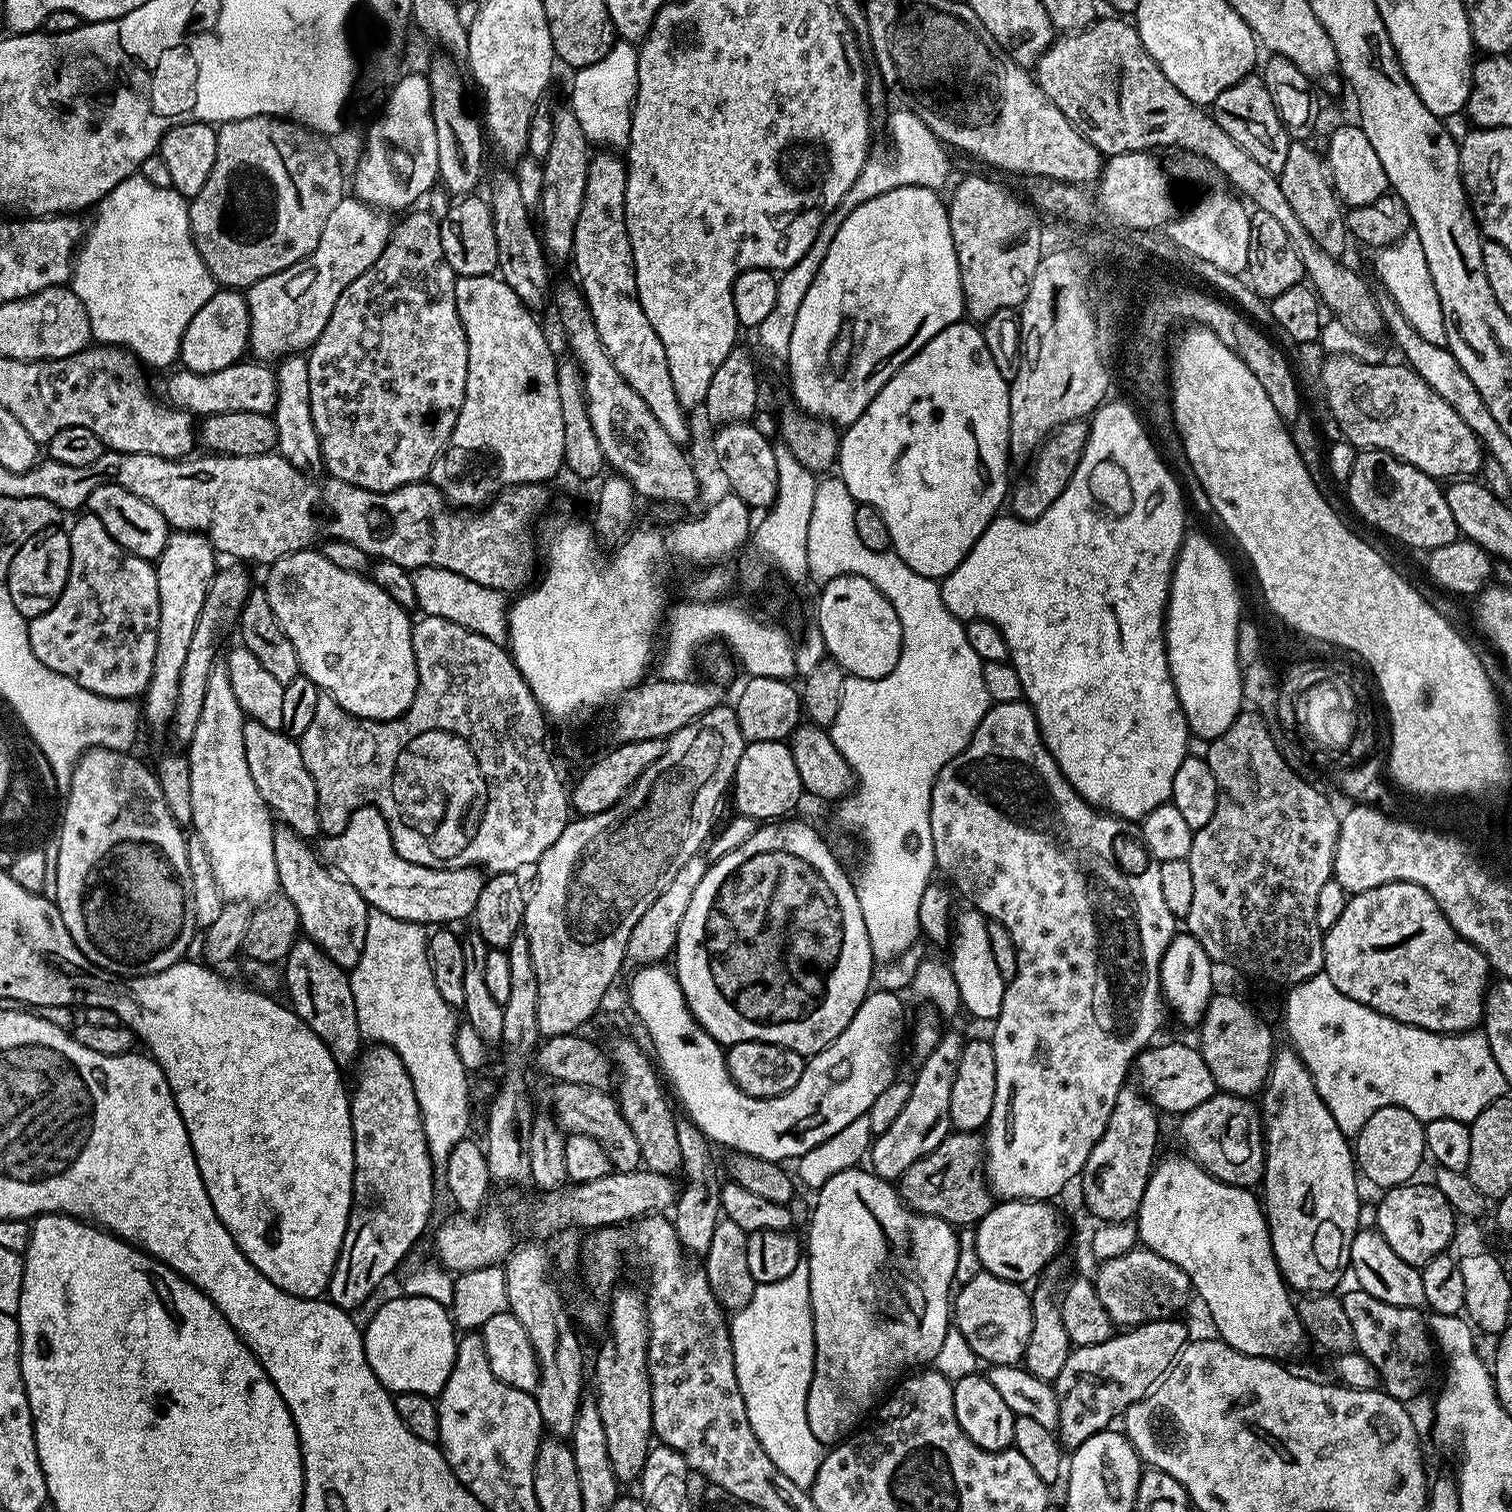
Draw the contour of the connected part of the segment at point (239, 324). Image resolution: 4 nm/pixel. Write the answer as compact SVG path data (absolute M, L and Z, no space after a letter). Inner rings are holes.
M217 290L210 302L206 302L206 306L202 306L202 310L190 318L186 334L182 334L179 363L187 371L198 374L214 374L214 370L226 370L226 366L234 366L245 359L249 351L249 334L247 295L240 290Z

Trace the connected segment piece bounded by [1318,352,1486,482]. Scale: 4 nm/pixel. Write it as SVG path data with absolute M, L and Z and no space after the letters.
M1341 352L1325 355L1320 365L1318 381L1324 387L1324 400L1328 403L1331 419L1336 420L1343 439L1350 441L1358 450L1388 452L1402 462L1422 470L1437 482L1448 482L1453 478L1472 478L1483 469L1486 452L1480 440L1458 418L1458 413L1450 407L1450 402L1438 398L1430 386L1407 363L1383 364L1362 362Z

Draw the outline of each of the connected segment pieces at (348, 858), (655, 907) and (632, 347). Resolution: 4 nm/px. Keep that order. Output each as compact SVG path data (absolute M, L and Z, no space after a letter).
M363 804L355 808L346 822L346 830L333 836L324 836L318 844L318 855L341 880L344 880L367 902L369 909L390 914L390 918L405 920L421 926L452 926L455 920L464 920L475 913L478 897L482 895L482 886L486 879L485 873L479 867L466 868L431 868L418 866L418 862L406 862L396 853L396 847L390 834L388 819L371 804Z
M697 854L694 858L690 858L686 866L680 867L670 886L666 886L666 890L662 890L662 894L654 898L654 903L647 908L646 914L638 918L638 923L634 926L634 930L630 930L628 939L626 960L629 965L647 966L667 961L667 956L669 959L673 955L678 930L682 926L682 917L686 915L686 906L690 906L690 898L694 898L694 890L698 890L698 882L702 882L708 865L709 861L703 855Z
M600 150L588 161L586 194L582 202L582 214L578 214L578 226L574 226L571 263L576 263L588 309L594 318L598 338L606 346L606 354L614 362L614 370L650 406L650 414L658 418L662 430L670 434L676 444L687 445L692 436L688 425L689 413L678 402L674 381L670 378L670 362L666 362L666 350L662 338L650 326L646 314L636 296L636 267L632 261L632 247L626 230L626 182L628 166L615 151Z

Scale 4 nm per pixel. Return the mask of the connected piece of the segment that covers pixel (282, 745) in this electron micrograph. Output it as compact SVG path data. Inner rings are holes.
M245 719L244 741L246 742L246 766L250 766L250 778L258 786L258 794L283 823L289 824L299 836L312 838L320 832L318 818L318 794L316 783L302 760L299 743L293 737L275 732L262 722Z

